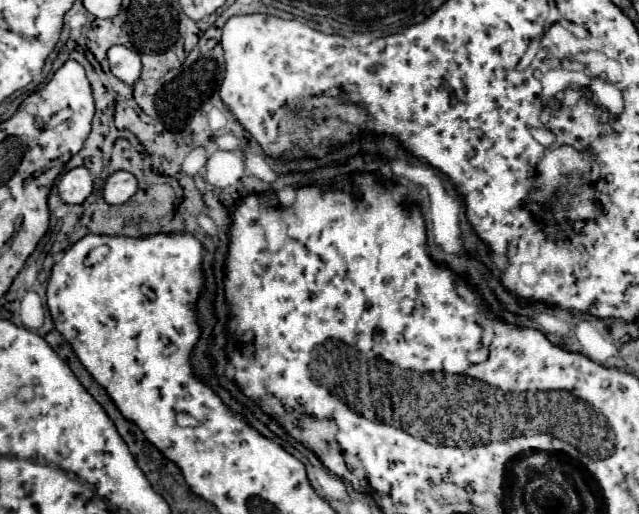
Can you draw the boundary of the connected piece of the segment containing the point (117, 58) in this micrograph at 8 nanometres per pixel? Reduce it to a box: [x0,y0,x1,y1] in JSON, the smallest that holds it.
[108,46,142,84]

